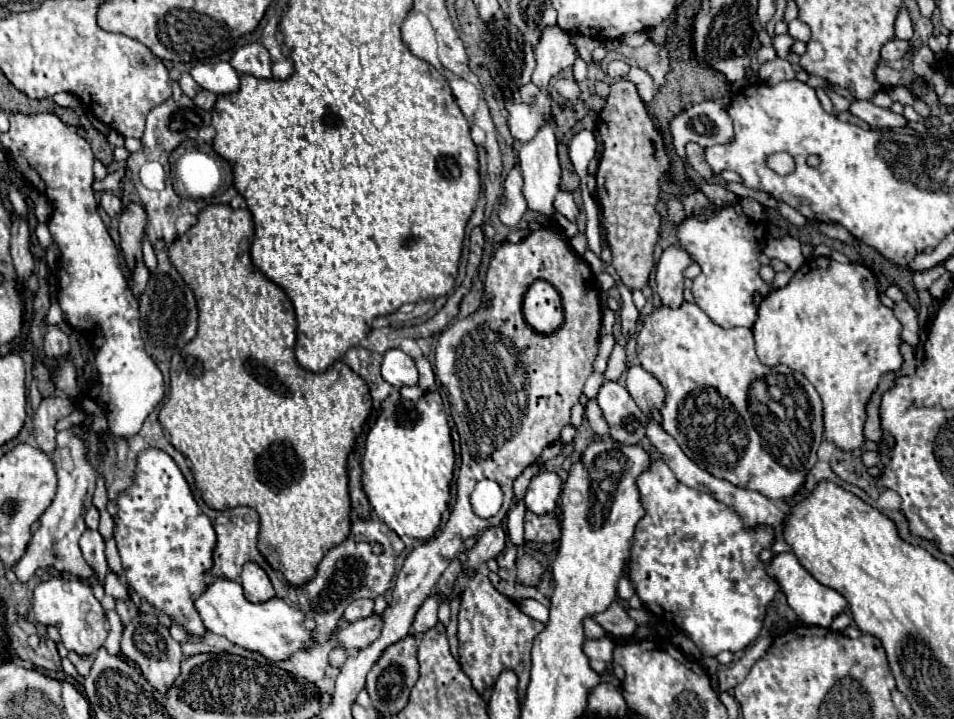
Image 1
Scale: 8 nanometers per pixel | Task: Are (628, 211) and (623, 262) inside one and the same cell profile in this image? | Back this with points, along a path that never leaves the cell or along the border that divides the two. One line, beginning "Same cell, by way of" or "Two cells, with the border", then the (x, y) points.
Same cell, by way of (637, 233)

